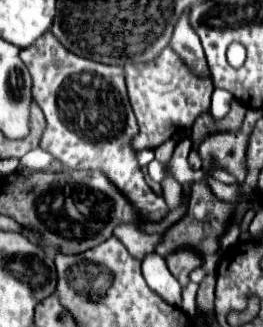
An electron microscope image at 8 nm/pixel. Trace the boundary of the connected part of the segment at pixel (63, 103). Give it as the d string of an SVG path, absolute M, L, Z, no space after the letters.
M50 32L28 50L22 50L20 58L32 76L32 96L46 116L40 146L66 168L102 170L144 218L162 218L168 206L164 198L156 196L144 182L130 146L130 140L138 132L138 124L126 96L122 68L80 58L68 52Z

